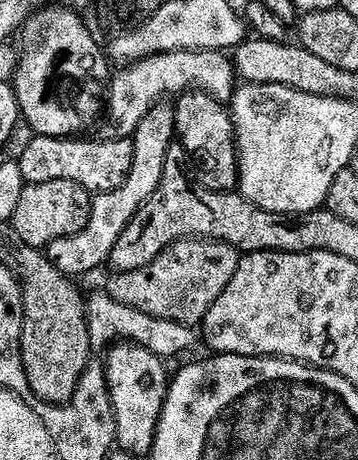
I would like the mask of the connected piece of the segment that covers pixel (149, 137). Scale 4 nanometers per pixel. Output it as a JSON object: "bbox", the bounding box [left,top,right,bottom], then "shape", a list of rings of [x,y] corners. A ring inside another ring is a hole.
{"bbox":[46,99,177,279],"shape":[[[167,99],[154,105],[149,115],[141,119],[141,127],[137,127],[133,140],[135,154],[129,179],[125,179],[125,183],[121,183],[117,191],[96,193],[92,196],[91,214],[89,223],[85,223],[85,231],[77,231],[77,235],[57,239],[46,247],[49,263],[53,263],[53,267],[57,267],[57,271],[61,271],[66,277],[80,279],[79,277],[85,276],[86,273],[91,273],[102,265],[106,266],[110,262],[113,247],[117,247],[117,239],[121,239],[121,231],[129,227],[133,215],[137,215],[137,211],[149,200],[153,191],[157,191],[161,175],[165,171],[167,157],[173,152],[173,146],[177,141],[175,105]]]}

